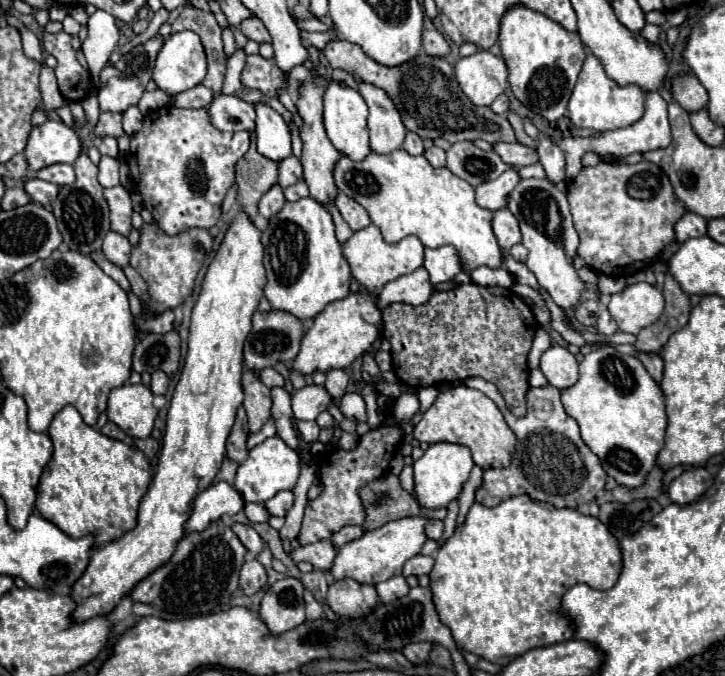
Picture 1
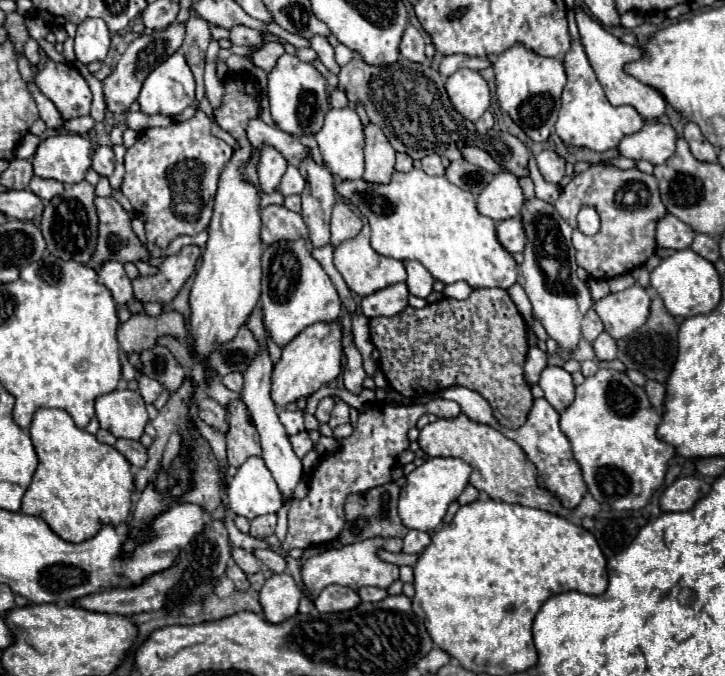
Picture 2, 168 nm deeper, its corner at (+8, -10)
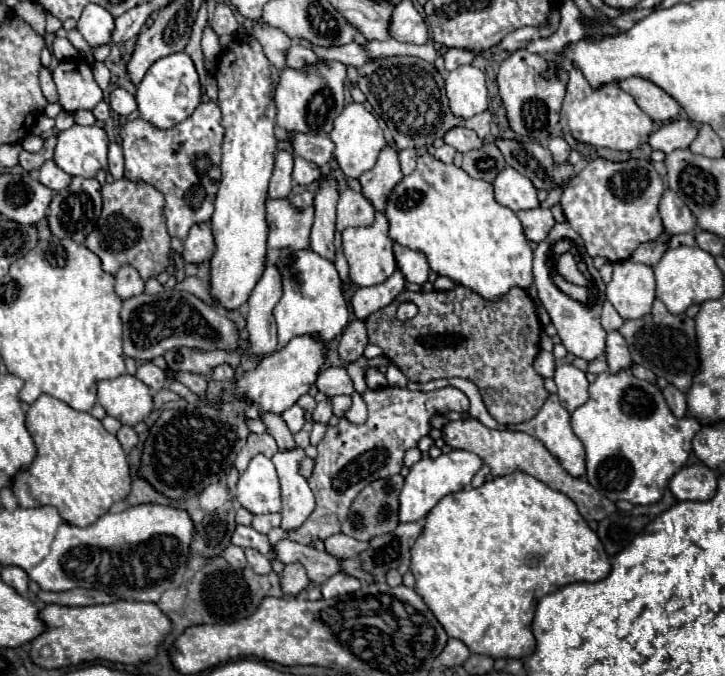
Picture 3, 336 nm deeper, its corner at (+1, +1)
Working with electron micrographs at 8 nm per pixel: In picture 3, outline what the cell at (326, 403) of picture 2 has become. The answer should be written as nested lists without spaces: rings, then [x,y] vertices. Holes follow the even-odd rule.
[[[327,397],[325,401],[317,403],[315,411],[313,411],[313,421],[319,421],[319,423],[327,423],[333,415],[333,409],[331,409],[331,397]]]

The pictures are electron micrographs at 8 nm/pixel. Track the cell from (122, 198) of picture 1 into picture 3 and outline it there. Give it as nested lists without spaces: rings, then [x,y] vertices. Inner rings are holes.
[[[127,179],[103,185],[101,195],[103,213],[85,245],[101,259],[103,269],[115,275],[121,265],[129,263],[145,279],[161,273],[167,267],[171,253],[171,237],[163,221],[163,195],[157,189],[151,189],[151,185],[139,185]]]

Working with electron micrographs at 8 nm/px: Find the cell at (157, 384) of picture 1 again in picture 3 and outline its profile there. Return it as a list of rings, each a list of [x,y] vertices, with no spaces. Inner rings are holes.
[[[153,363],[141,365],[141,367],[137,369],[137,377],[139,377],[153,393],[159,391],[159,389],[163,389],[163,385],[165,385],[165,373],[163,373],[163,369],[155,367]]]

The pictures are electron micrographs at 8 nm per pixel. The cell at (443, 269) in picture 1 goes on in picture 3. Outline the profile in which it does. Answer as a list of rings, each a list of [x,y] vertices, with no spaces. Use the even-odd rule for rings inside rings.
[[[395,243],[395,259],[397,259],[397,267],[399,271],[405,275],[407,281],[411,283],[417,283],[417,285],[423,285],[427,283],[429,279],[429,263],[427,263],[427,257],[421,253],[421,251],[415,251],[415,249],[409,249],[409,247],[403,247],[399,243]]]

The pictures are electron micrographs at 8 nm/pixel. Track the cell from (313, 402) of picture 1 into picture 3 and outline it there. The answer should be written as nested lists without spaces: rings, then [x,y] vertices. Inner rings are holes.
[[[295,403],[293,407],[289,407],[289,409],[283,411],[283,419],[285,419],[287,427],[291,429],[291,433],[297,433],[305,425],[305,411]]]

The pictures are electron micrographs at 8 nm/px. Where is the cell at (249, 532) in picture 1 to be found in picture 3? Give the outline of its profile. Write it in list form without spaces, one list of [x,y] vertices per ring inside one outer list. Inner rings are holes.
[[[245,549],[245,557],[255,573],[259,573],[259,575],[271,573],[271,561],[267,557],[263,557],[257,549]]]

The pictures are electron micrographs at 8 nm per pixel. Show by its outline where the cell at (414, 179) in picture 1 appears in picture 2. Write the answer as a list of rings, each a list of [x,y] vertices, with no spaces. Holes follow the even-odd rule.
[[[420,168],[410,172],[394,172],[390,184],[368,184],[364,180],[342,180],[336,186],[342,198],[352,200],[362,214],[368,218],[372,228],[372,248],[388,258],[408,260],[414,258],[426,266],[426,270],[444,284],[454,284],[464,280],[470,288],[504,288],[508,290],[518,280],[518,264],[512,254],[498,242],[496,222],[488,216],[482,216],[476,210],[476,196],[454,186],[446,176],[428,176]]]

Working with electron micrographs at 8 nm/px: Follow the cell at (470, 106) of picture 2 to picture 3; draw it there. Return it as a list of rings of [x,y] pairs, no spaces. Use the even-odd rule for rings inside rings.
[[[461,65],[451,71],[445,81],[445,89],[453,113],[463,119],[483,113],[489,105],[485,73],[475,65]]]

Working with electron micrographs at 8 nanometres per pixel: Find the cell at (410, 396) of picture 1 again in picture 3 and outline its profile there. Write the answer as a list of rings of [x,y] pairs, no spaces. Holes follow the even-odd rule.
[[[399,387],[367,389],[363,393],[363,401],[369,409],[369,417],[363,425],[353,425],[347,419],[341,419],[337,427],[327,429],[323,441],[317,445],[319,455],[315,459],[313,477],[309,479],[317,507],[301,527],[287,531],[287,539],[311,545],[313,537],[323,541],[325,537],[339,533],[341,523],[347,519],[349,507],[359,491],[375,479],[391,477],[401,471],[405,451],[417,447],[419,439],[429,433],[429,419],[433,415],[449,409],[459,413],[469,411],[467,395],[455,387],[435,389],[429,393]]]

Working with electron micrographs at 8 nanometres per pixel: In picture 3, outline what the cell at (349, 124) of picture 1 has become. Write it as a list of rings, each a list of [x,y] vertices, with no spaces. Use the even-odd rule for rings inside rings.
[[[361,103],[345,105],[343,113],[333,121],[333,129],[331,129],[329,137],[335,143],[333,153],[335,153],[335,159],[339,161],[341,171],[345,173],[345,177],[353,177],[353,179],[357,179],[361,173],[373,169],[377,155],[379,155],[379,149],[387,143],[377,119]]]

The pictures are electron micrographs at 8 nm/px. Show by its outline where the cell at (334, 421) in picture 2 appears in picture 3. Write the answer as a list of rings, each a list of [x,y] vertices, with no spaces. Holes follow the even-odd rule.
[[[339,395],[339,397],[333,397],[333,413],[337,417],[343,417],[349,409],[351,409],[351,397],[349,395]]]

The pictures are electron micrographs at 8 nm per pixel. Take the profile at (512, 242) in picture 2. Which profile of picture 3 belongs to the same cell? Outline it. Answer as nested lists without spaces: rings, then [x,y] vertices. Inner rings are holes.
[[[535,207],[535,209],[527,209],[527,211],[517,211],[515,215],[523,225],[525,237],[535,243],[543,241],[543,237],[547,237],[547,233],[549,233],[551,225],[555,225],[551,209]]]

